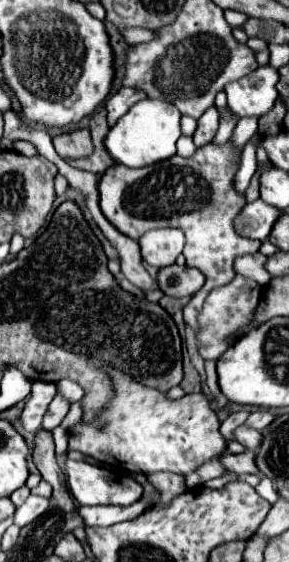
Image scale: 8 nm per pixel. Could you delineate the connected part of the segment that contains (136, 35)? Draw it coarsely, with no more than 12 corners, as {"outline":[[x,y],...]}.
{"outline":[[120,29],[128,45],[150,41],[154,31],[146,29]]}

